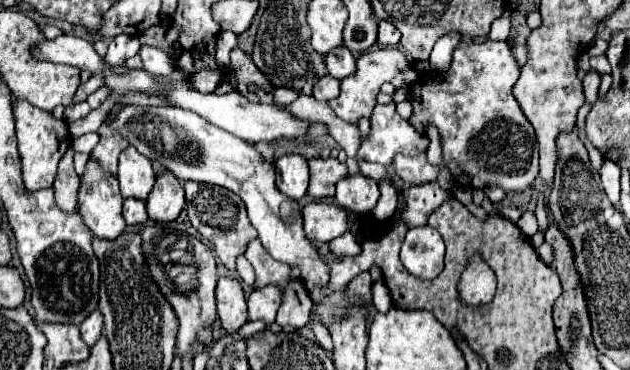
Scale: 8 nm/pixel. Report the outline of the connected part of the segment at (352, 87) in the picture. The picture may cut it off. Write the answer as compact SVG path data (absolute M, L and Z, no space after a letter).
M380 48L380 50L368 50L358 58L358 68L356 74L352 78L344 78L342 80L342 90L340 96L334 98L330 102L332 110L336 112L338 118L342 118L344 122L356 124L360 118L368 118L376 106L376 94L380 92L380 86L384 82L394 84L396 88L400 88L402 84L412 86L418 80L418 72L414 70L412 62L408 62L408 58L398 50L398 48Z

